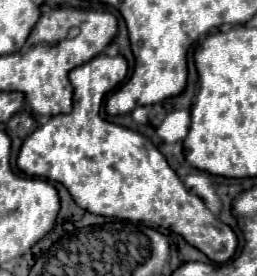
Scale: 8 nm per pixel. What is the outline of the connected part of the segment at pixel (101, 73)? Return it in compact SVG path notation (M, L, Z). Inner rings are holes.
M106 54L74 68L70 72L74 88L72 112L52 116L24 140L16 162L18 168L28 176L60 182L72 200L90 214L168 228L210 260L230 260L238 246L232 228L220 222L196 194L184 188L166 158L148 138L100 118L102 98L126 78L126 72L128 64L122 56Z

